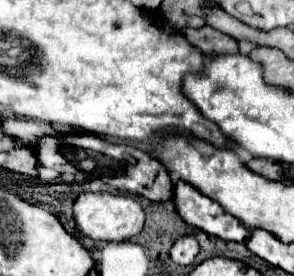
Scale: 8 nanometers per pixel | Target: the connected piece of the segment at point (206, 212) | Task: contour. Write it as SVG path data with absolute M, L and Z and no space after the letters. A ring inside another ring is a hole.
M179 180L173 188L173 204L183 222L215 238L243 242L243 236L247 236L247 228L237 218L225 214L219 204L215 204L183 180Z

